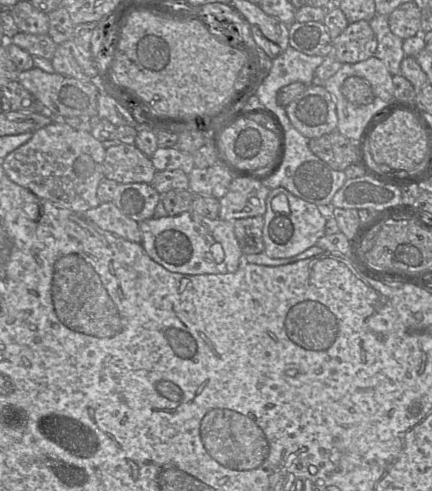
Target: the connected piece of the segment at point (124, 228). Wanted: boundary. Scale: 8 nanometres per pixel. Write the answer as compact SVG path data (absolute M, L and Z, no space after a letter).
M113 201L100 203L97 207L85 211L83 217L104 231L130 242L141 243L139 223L124 215Z

